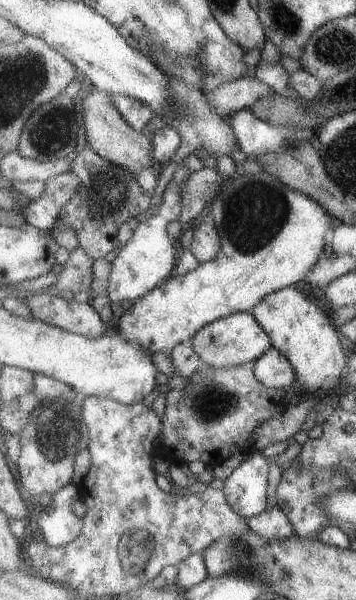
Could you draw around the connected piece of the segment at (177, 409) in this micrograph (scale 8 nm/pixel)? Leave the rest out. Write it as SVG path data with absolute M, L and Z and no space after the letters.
M248 363L234 368L216 368L202 364L187 386L168 393L164 430L157 442L172 450L177 462L202 460L214 467L238 452L247 455L255 452L256 428L282 413L288 405L286 390L268 388L254 373L248 372L254 366Z

